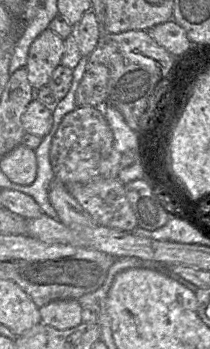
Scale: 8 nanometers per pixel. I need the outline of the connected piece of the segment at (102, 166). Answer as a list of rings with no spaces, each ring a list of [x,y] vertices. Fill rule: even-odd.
[[[77,107],[66,114],[53,136],[49,159],[55,179],[66,184],[88,183],[92,179],[116,179],[119,174],[121,154],[115,148],[115,140],[107,121],[102,115],[102,107]]]

